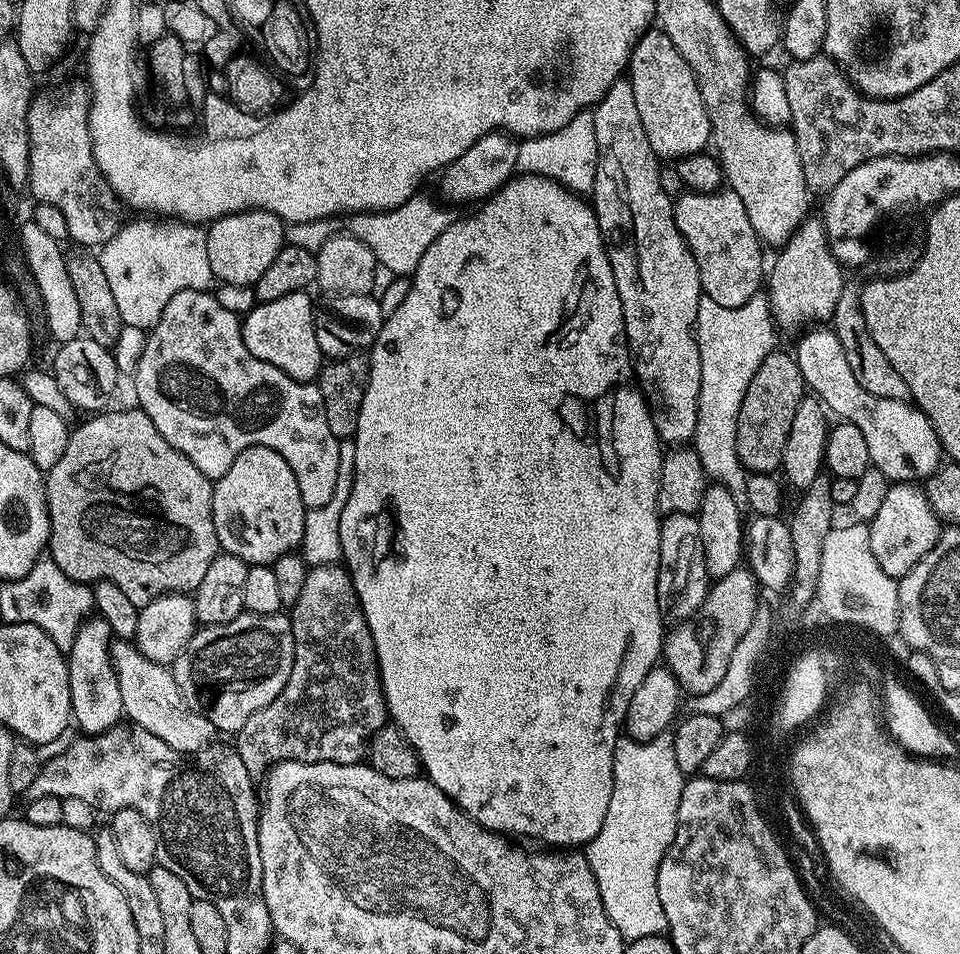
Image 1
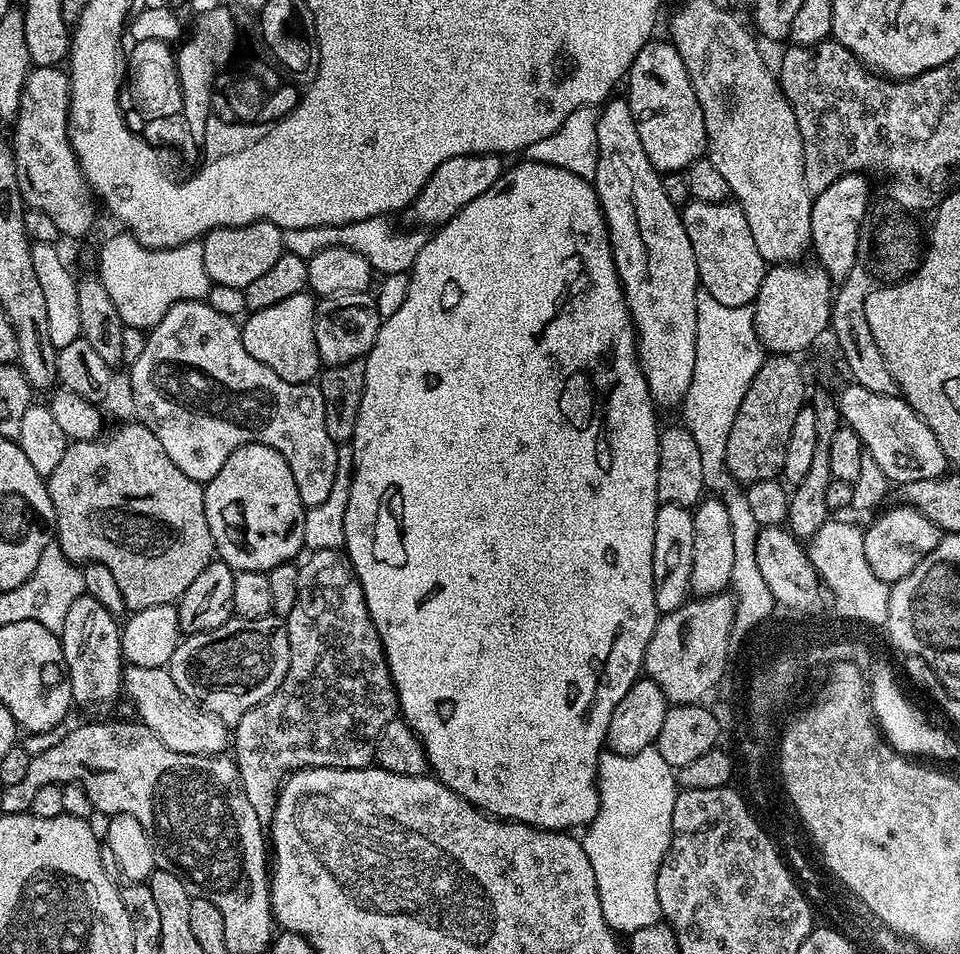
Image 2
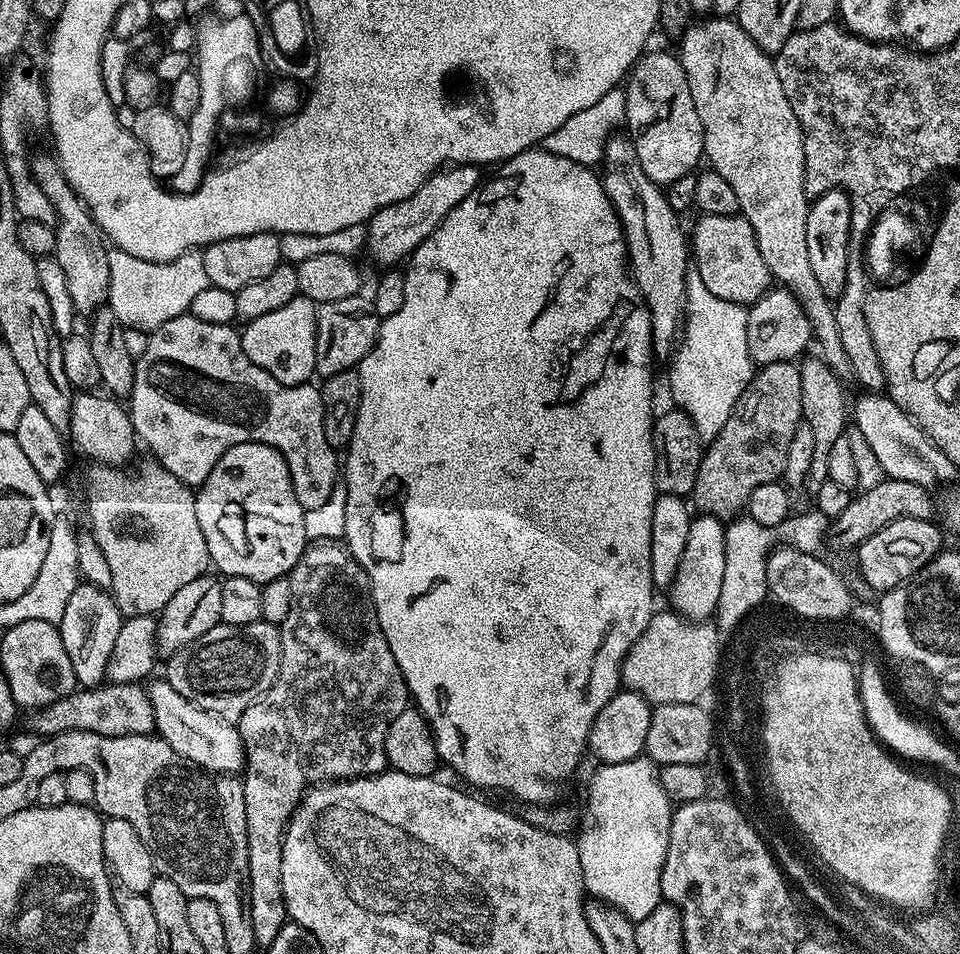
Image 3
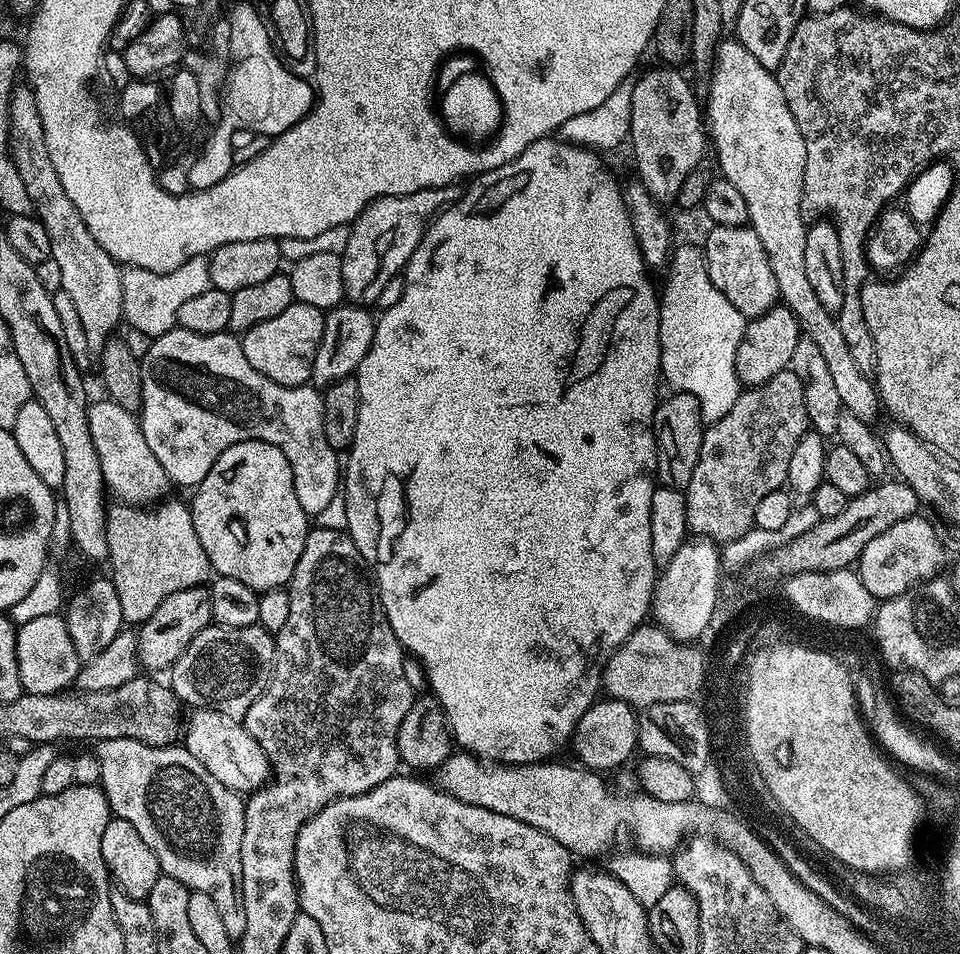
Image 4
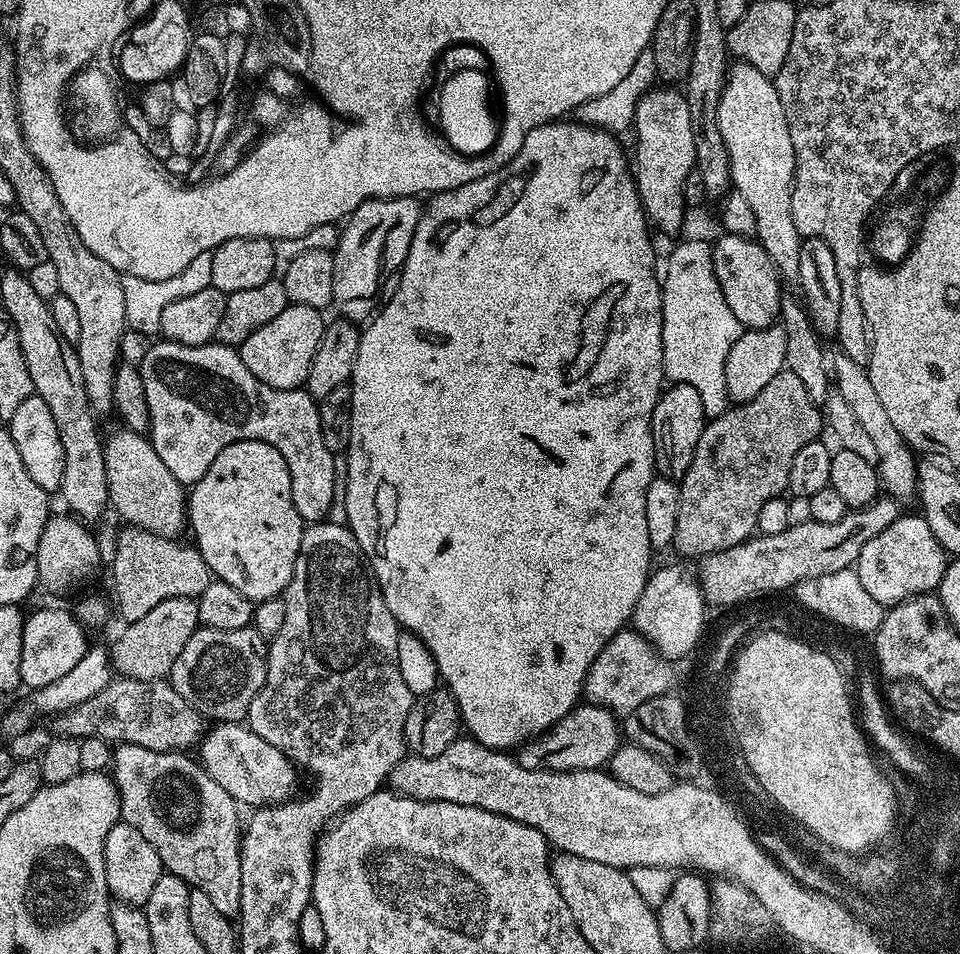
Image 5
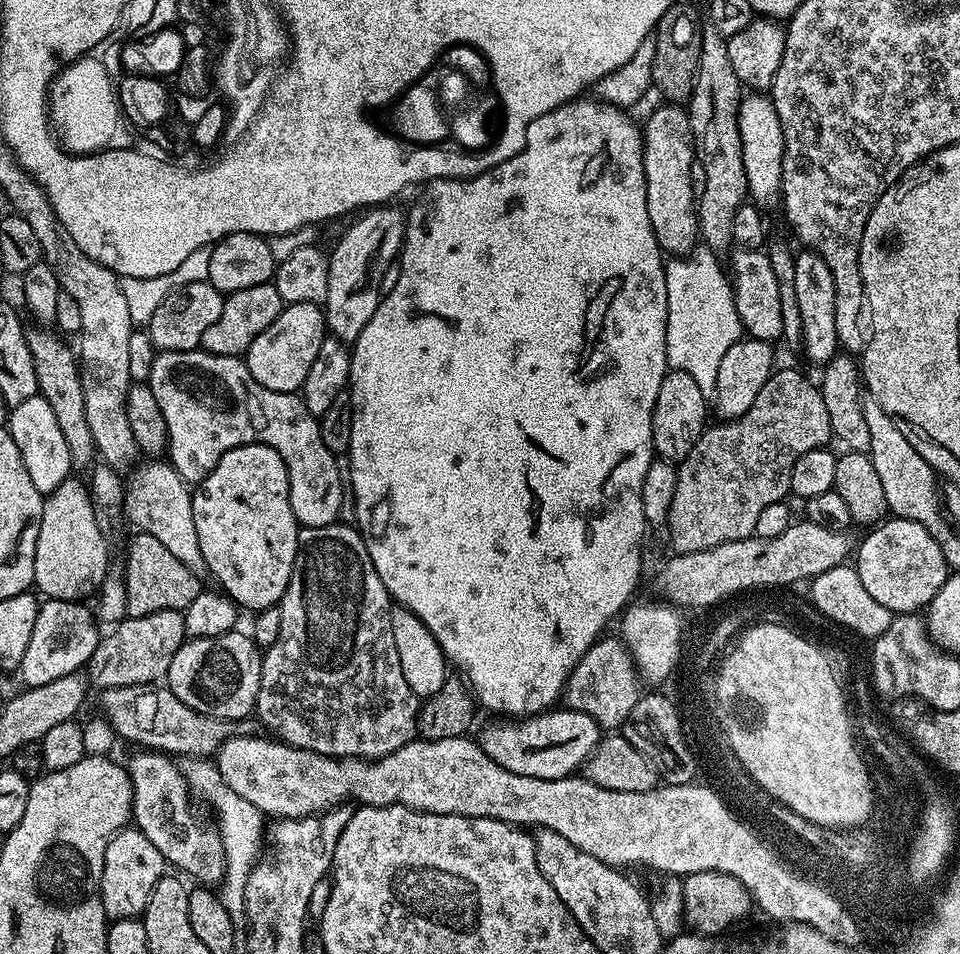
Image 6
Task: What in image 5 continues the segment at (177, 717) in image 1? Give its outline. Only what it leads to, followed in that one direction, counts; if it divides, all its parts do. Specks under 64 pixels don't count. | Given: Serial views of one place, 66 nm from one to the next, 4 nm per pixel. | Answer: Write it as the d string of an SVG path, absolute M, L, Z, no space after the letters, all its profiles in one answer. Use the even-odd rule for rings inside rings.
M220 722L205 731L199 745L199 763L236 800L237 805L267 806L291 797L296 788L298 769L282 750L258 738L252 729L240 722Z

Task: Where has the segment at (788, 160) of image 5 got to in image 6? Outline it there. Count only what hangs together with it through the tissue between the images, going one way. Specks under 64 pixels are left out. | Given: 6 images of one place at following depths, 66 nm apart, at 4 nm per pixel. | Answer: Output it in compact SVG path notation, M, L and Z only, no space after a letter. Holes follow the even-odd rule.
M748 94L741 99L738 126L742 142L742 162L746 170L748 196L751 203L761 210L768 210L771 204L779 205L780 183L784 169L784 135L778 114L771 99L764 94Z

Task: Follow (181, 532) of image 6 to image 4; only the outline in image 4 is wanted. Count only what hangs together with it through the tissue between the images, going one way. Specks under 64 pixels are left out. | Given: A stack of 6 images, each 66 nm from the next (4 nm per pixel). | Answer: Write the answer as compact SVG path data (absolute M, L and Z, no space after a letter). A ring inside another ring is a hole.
M107 398L93 399L88 405L88 426L90 438L94 440L94 450L98 450L98 462L102 462L102 478L105 489L116 495L119 503L129 506L152 506L163 501L169 495L170 481L166 470L162 470L162 462L154 458L150 445L140 429L139 419L133 413L127 412L118 402Z

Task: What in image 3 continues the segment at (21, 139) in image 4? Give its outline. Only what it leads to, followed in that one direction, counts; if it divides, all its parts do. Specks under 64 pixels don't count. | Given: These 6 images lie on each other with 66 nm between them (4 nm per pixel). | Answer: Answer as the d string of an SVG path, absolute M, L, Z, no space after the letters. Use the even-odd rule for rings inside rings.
M40 156L37 160L31 161L33 168L33 176L38 181L40 189L46 198L50 198L50 202L56 211L56 251L54 259L58 262L58 266L62 266L62 274L66 274L66 286L70 290L70 298L72 299L72 308L75 311L91 314L101 307L107 301L108 287L110 286L110 262L108 261L109 249L104 248L106 245L105 237L102 235L99 228L96 226L95 220L92 219L92 214L89 212L80 195L70 187L68 180L64 177L64 172L58 166L57 159L48 156Z

